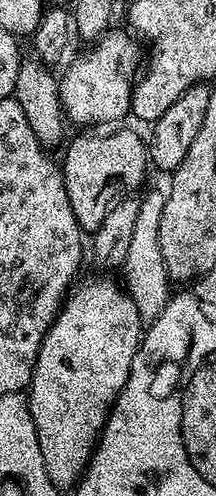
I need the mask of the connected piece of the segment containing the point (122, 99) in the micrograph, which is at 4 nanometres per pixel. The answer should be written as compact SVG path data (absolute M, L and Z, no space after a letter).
M114 28L98 37L88 47L92 48L81 53L58 77L61 111L70 123L107 124L130 113L131 90L141 72L140 41L130 31Z

